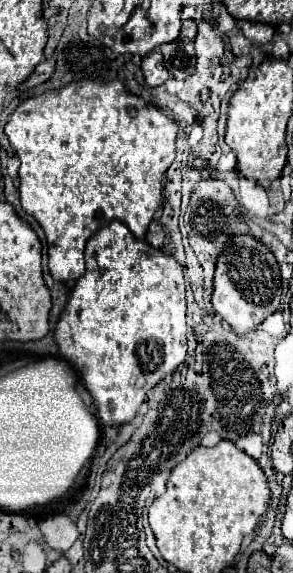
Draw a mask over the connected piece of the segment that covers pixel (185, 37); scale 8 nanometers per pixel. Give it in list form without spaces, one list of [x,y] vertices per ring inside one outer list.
[[[183,20],[179,38],[159,46],[169,74],[177,80],[185,80],[189,74],[193,74],[193,68],[195,68],[193,40],[195,40],[195,36],[197,36],[195,22],[193,20]]]

